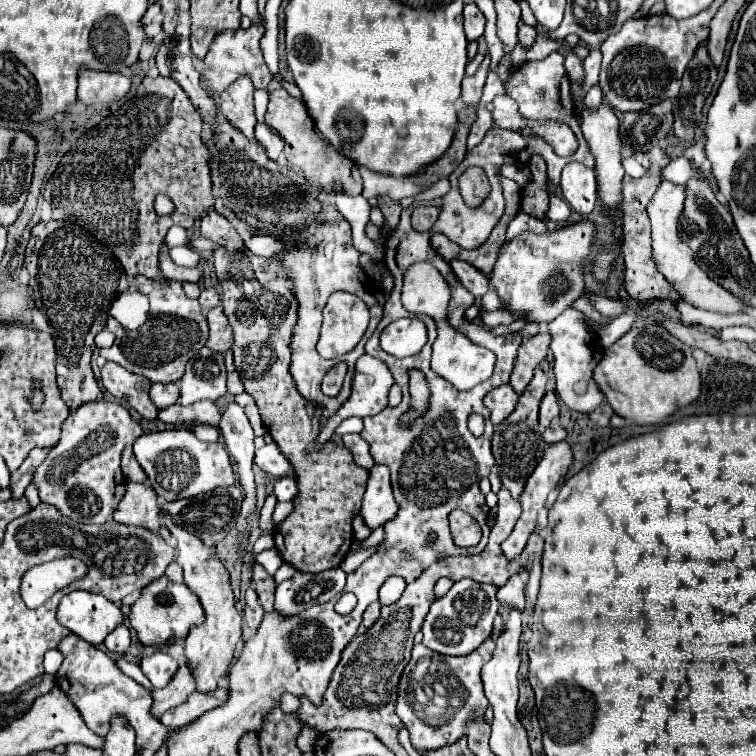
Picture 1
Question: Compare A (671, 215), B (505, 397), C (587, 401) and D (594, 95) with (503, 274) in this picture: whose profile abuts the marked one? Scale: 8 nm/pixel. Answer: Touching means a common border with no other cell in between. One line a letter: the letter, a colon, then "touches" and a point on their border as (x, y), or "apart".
A: apart
B: apart
C: touches (558, 314)
D: apart

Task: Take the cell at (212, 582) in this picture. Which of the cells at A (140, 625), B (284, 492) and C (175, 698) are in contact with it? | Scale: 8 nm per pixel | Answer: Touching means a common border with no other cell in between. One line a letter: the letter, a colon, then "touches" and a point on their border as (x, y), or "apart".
A: touches (200, 603)
B: apart
C: touches (192, 673)

